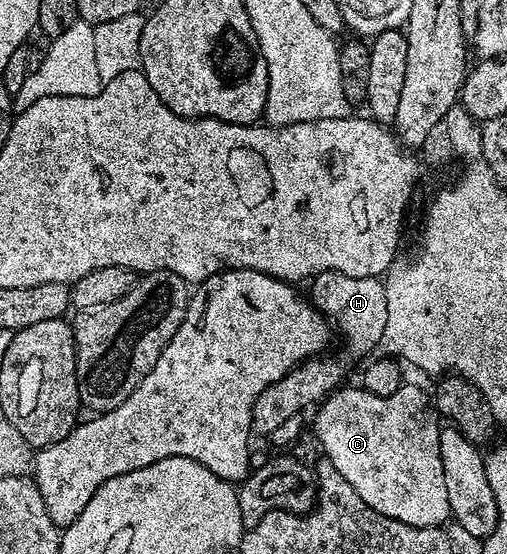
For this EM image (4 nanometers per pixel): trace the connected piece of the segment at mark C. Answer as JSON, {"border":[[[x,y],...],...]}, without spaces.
{"border":[[[404,383],[392,395],[372,395],[367,389],[339,387],[317,406],[314,433],[322,444],[325,460],[340,471],[340,475],[380,515],[408,523],[412,527],[432,529],[451,520],[448,493],[444,488],[444,463],[440,459],[440,417],[432,408],[428,393],[410,383]]]}

